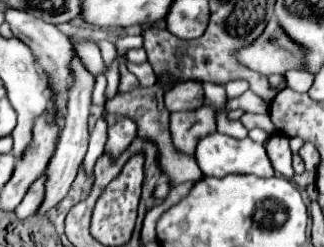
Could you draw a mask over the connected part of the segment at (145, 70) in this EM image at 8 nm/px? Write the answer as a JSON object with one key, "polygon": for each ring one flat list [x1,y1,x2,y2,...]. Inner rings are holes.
{"polygon":[[148,61,142,64,128,63,127,67,128,70,137,77,140,86,150,87,157,82,155,73]]}

